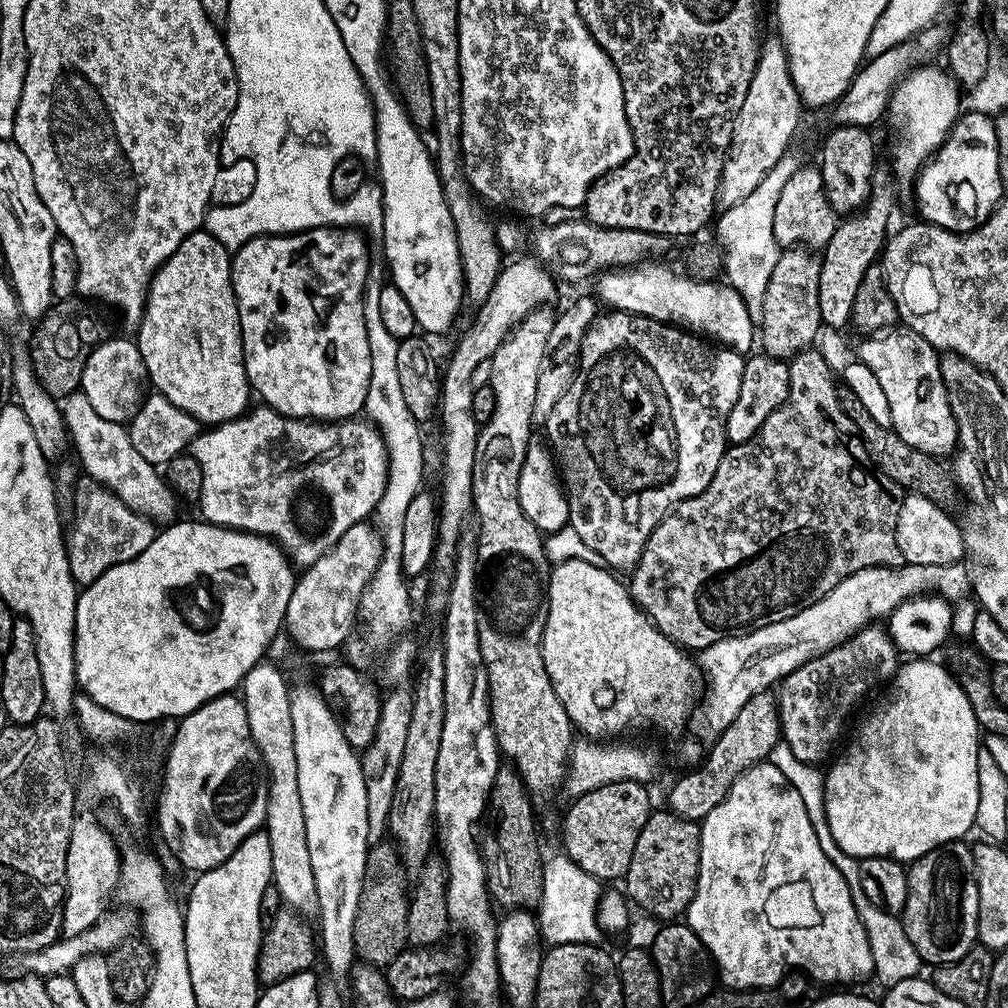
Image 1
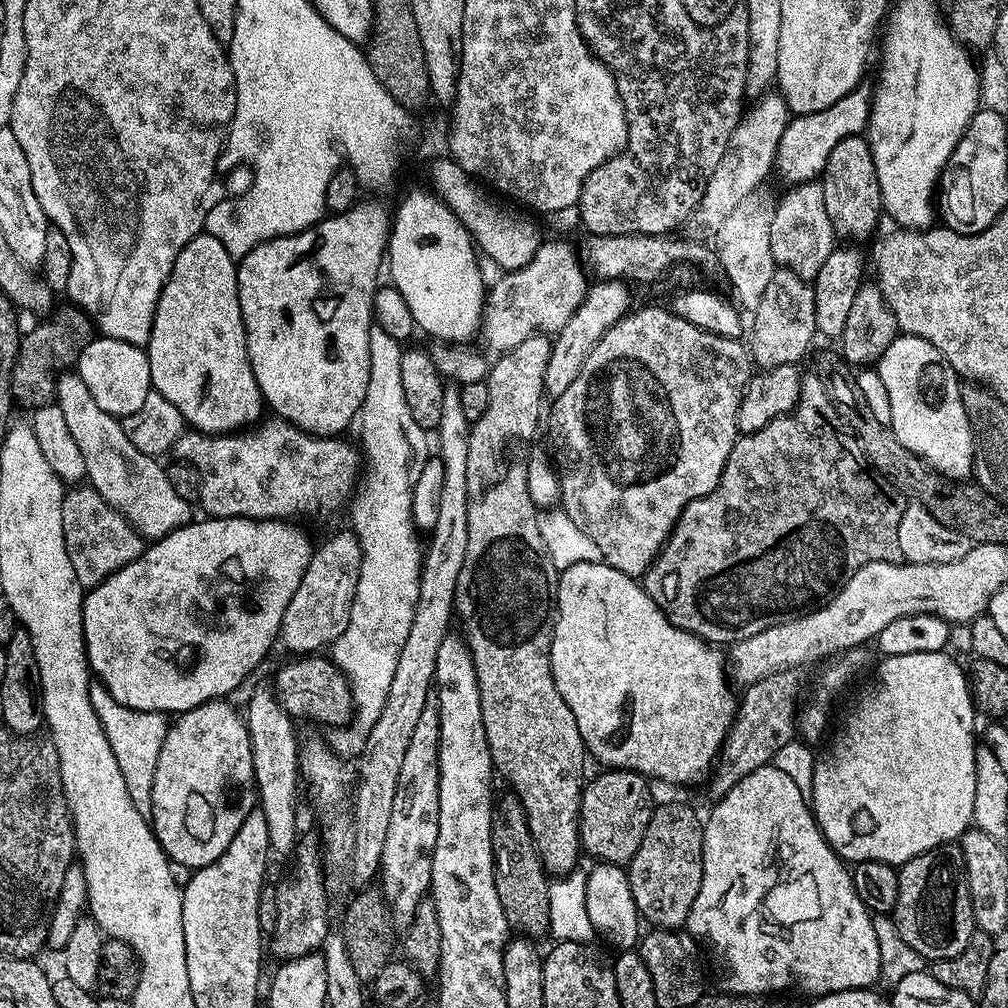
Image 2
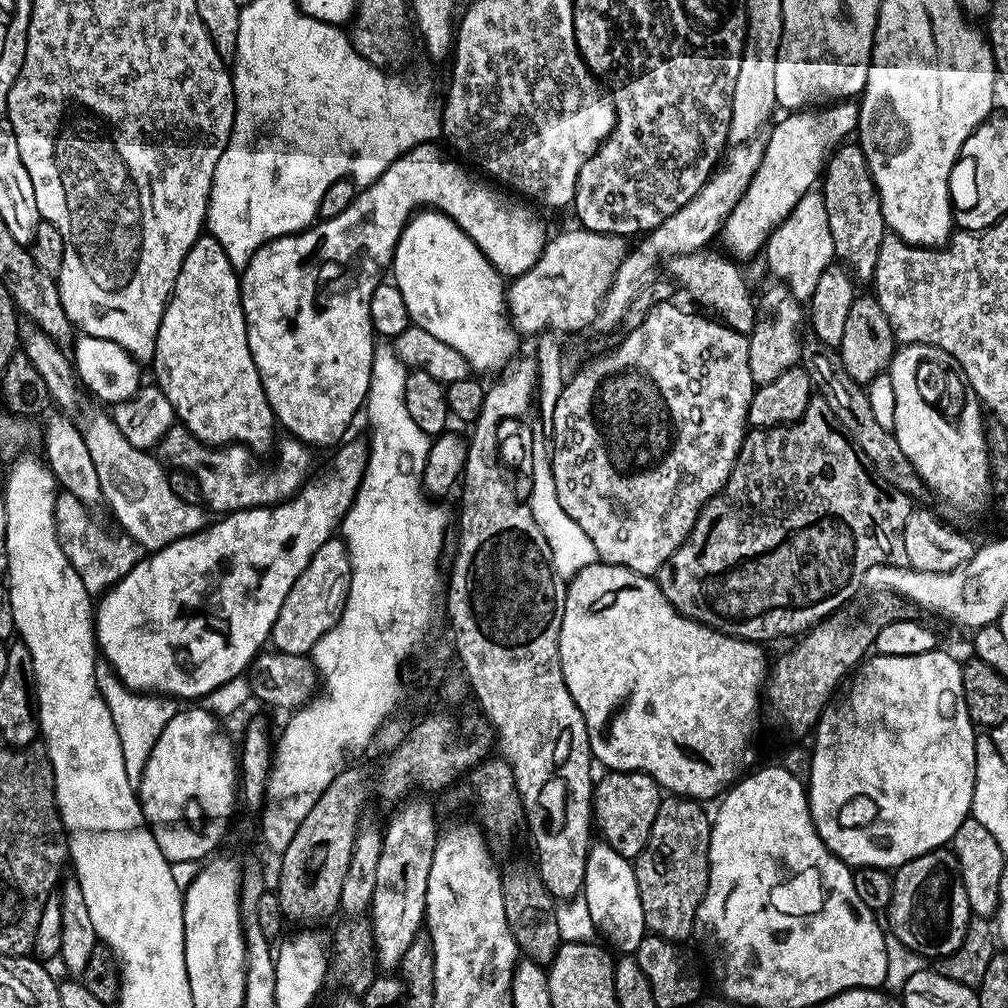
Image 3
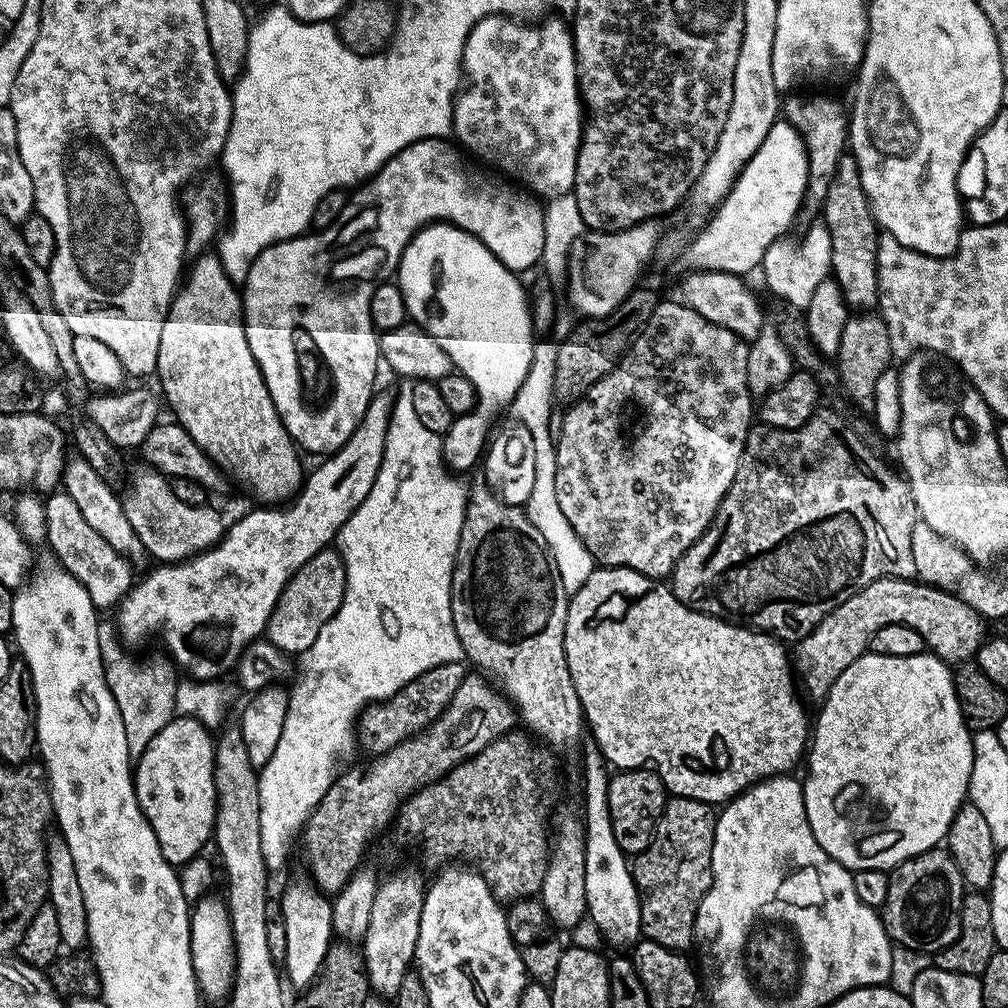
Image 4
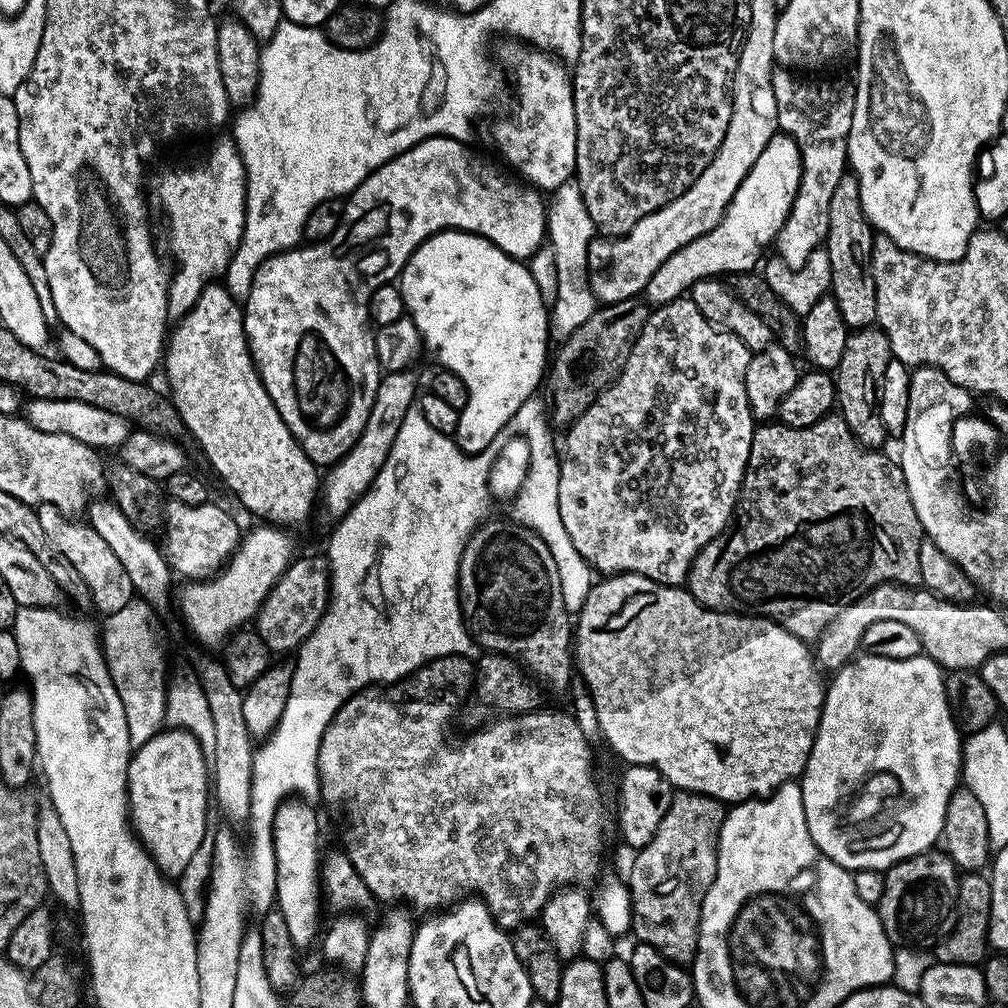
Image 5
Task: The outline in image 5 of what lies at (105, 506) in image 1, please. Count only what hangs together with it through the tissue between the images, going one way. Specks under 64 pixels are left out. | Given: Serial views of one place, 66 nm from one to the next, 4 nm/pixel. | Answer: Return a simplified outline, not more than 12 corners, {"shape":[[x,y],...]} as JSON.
{"shape":[[41,504],[46,538],[82,574],[100,614],[134,597],[110,545],[87,523]]}

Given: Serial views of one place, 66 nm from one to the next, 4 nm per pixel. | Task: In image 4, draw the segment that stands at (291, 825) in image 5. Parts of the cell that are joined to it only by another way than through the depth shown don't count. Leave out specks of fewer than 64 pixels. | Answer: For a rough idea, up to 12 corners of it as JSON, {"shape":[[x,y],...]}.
{"shape":[[311,881],[279,897],[285,977],[305,988],[334,940],[332,903]]}

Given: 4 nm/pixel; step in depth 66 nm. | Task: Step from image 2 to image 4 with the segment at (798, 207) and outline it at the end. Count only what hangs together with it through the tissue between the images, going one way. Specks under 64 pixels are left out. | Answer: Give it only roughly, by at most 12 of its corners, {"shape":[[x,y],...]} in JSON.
{"shape":[[830,230],[776,240],[762,273],[790,307],[805,309],[832,270]]}

